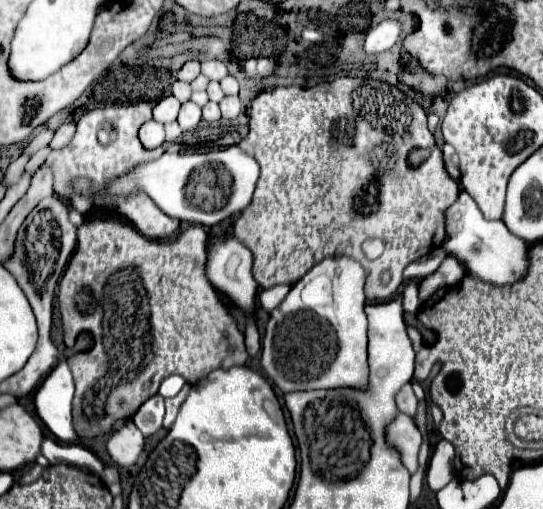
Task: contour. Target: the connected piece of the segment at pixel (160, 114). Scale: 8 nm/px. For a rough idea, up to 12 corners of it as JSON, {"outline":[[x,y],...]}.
{"outline":[[174,96],[160,100],[154,108],[154,120],[174,122],[180,102]]}

